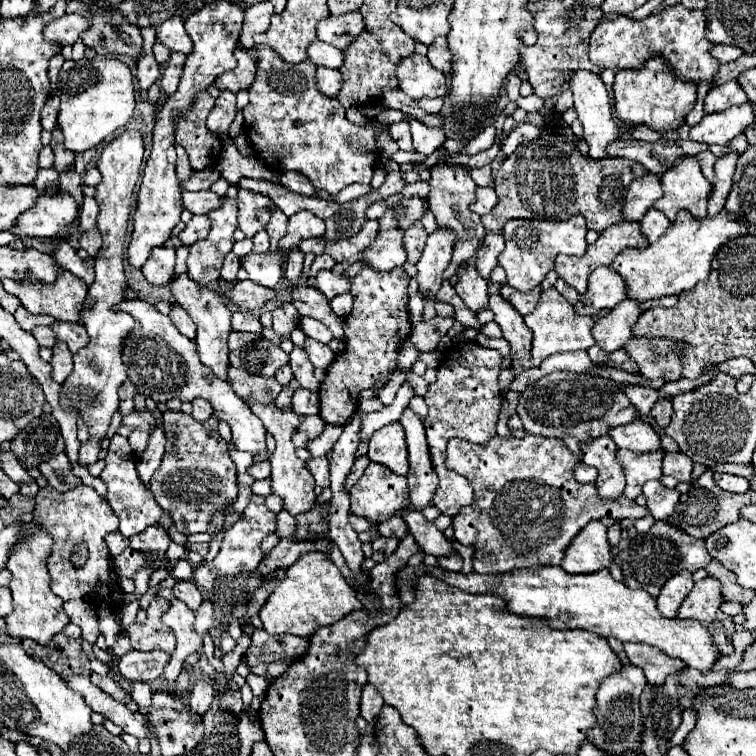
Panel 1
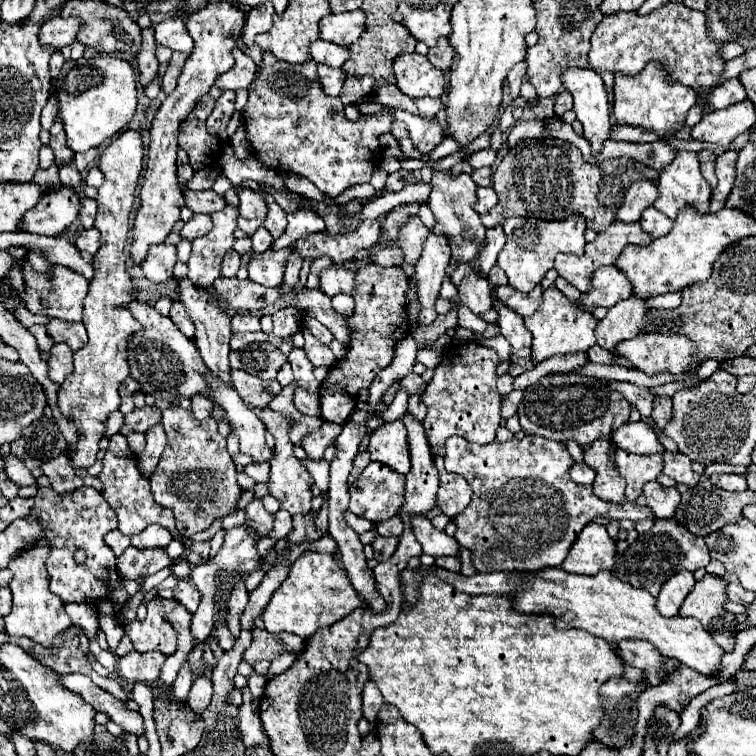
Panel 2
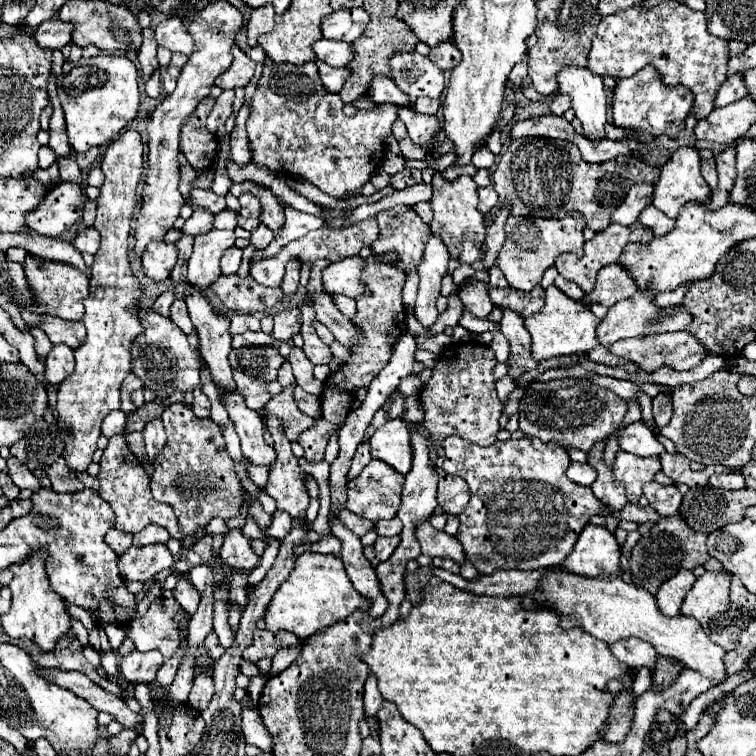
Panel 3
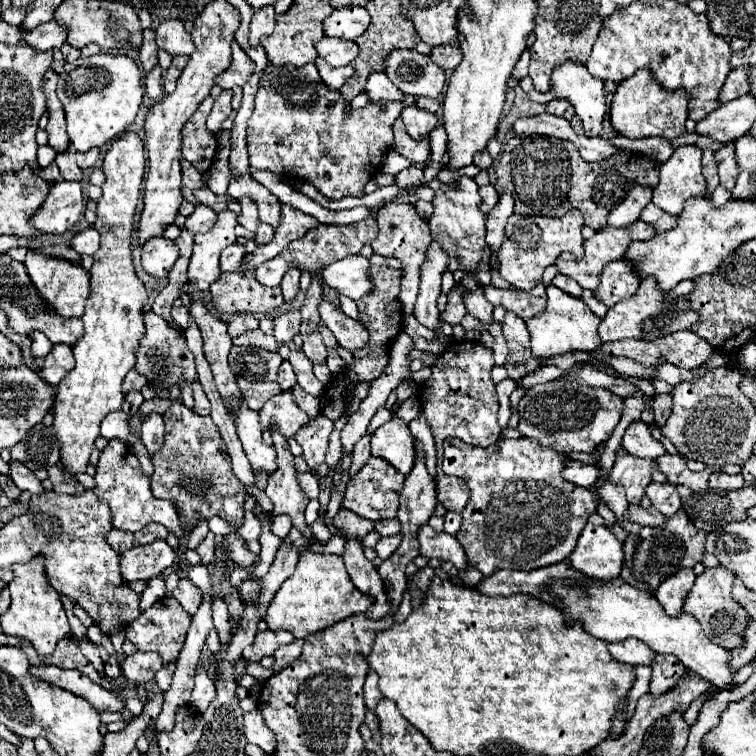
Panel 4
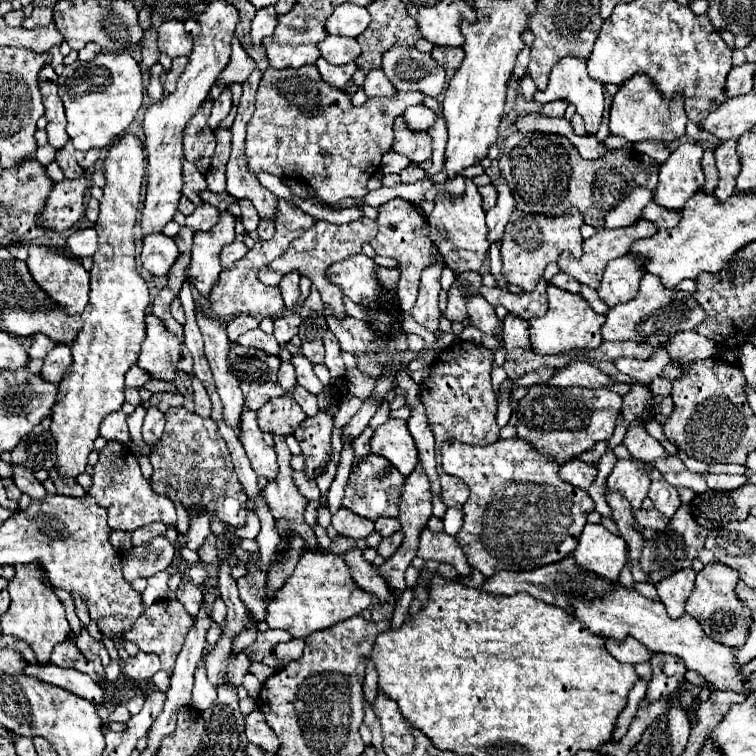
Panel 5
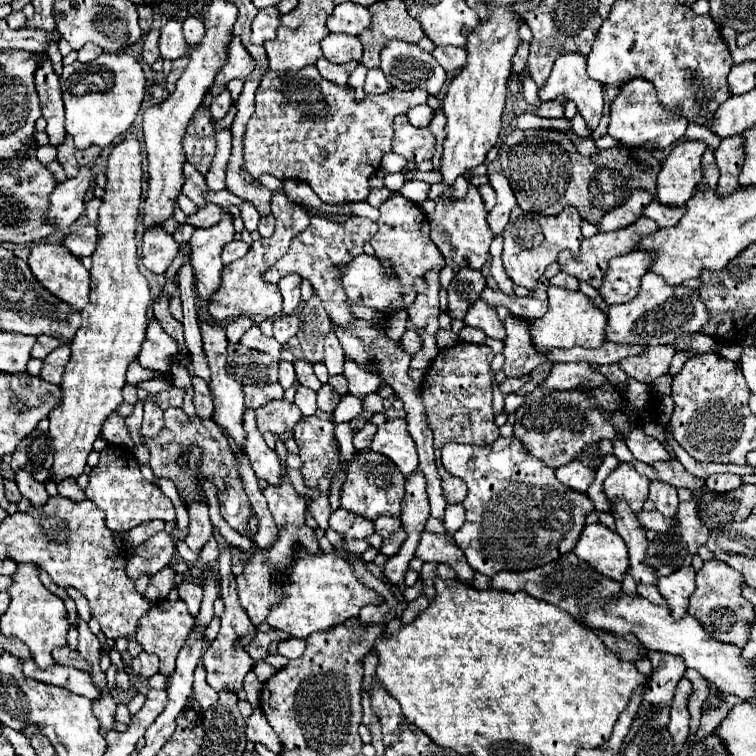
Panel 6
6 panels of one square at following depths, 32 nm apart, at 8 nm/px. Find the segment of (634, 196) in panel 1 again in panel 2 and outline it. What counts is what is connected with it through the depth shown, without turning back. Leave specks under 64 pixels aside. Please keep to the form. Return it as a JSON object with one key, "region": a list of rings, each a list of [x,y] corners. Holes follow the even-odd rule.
{"region":[[[638,180],[634,182],[624,198],[624,204],[620,206],[620,212],[616,218],[620,222],[638,222],[642,212],[654,204],[658,198],[658,186],[654,180]]]}

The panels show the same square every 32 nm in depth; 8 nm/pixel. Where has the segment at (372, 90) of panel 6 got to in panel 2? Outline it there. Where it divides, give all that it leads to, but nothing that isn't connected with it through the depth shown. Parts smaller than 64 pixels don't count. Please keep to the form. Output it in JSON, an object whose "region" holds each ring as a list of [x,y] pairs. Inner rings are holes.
{"region":[[[382,84],[382,86],[376,90],[374,102],[382,104],[382,106],[388,106],[388,108],[400,108],[400,110],[406,110],[406,112],[410,112],[410,114],[422,116],[422,114],[418,112],[418,108],[416,108],[416,102],[414,102],[410,96],[404,96],[398,86]]]}

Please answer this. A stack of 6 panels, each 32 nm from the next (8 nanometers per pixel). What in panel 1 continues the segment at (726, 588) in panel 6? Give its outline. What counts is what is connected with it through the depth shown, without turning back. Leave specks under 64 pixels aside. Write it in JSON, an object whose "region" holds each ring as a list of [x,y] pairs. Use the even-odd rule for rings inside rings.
{"region":[[[704,578],[698,584],[694,584],[692,592],[682,602],[676,618],[698,620],[710,632],[712,642],[720,654],[734,654],[734,646],[732,646],[734,622],[730,616],[722,614],[720,604],[722,604],[720,582],[712,578]]]}

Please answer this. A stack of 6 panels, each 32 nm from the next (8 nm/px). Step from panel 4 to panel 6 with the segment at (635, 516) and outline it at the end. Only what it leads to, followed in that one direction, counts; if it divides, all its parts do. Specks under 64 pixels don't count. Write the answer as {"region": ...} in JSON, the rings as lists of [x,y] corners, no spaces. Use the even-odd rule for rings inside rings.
{"region":[[[640,510],[636,514],[636,518],[644,528],[650,528],[654,532],[668,532],[668,528],[672,528],[672,518],[662,516],[658,510],[652,510],[652,512]]]}

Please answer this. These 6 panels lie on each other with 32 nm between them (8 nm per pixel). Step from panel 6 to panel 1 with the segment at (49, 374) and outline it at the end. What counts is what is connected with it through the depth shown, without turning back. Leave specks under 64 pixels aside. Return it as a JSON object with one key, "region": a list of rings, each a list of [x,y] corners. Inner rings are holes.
{"region":[[[56,342],[54,356],[52,356],[52,362],[50,364],[52,364],[52,376],[54,376],[54,380],[60,382],[60,384],[64,384],[64,380],[72,372],[72,364],[74,364],[72,362],[72,354],[70,354],[66,342]]]}

